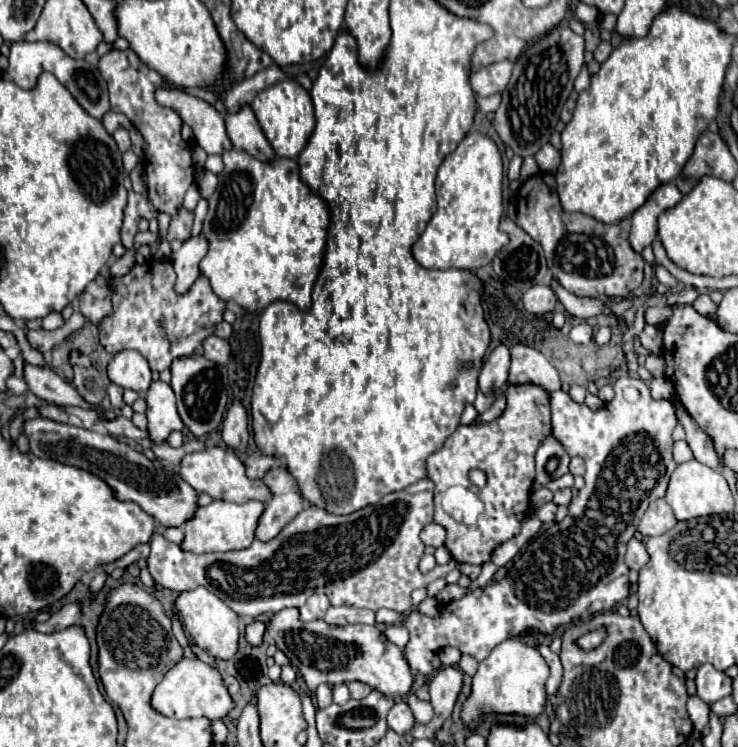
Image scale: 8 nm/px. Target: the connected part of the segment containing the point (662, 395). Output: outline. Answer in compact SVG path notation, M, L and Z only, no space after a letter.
M666 377L652 379L650 381L650 389L652 389L652 397L654 399L672 399L674 397L674 385Z

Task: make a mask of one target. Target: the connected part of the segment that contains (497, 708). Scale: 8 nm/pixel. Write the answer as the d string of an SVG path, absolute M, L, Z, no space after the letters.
M506 639L500 643L484 661L480 661L478 673L472 681L472 691L462 705L460 719L468 731L474 731L484 715L502 713L502 715L524 715L538 717L546 707L546 689L544 683L548 679L548 665L538 653L538 649L528 647L520 639Z

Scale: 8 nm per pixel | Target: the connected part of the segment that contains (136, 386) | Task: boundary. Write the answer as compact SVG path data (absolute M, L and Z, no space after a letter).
M126 349L114 355L108 365L108 377L112 383L124 389L134 389L138 393L146 393L152 383L152 373L146 357L134 349Z

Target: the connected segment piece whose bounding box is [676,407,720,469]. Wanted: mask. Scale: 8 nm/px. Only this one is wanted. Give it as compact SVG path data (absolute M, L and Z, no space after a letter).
M676 407L676 419L682 423L682 427L686 431L686 443L690 445L694 459L712 469L720 469L720 461L714 451L714 445L712 445L710 437L696 425L696 421L682 407Z

